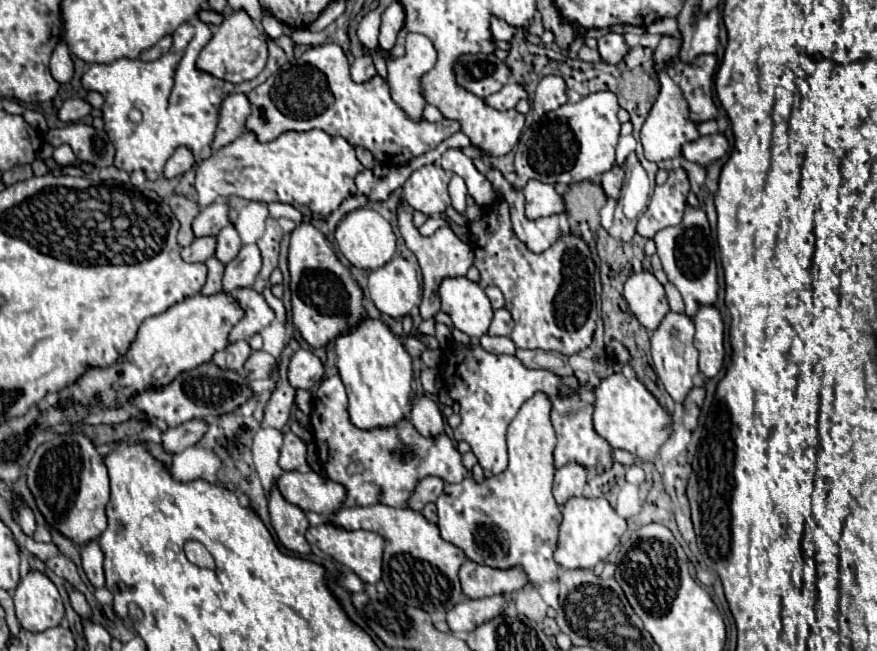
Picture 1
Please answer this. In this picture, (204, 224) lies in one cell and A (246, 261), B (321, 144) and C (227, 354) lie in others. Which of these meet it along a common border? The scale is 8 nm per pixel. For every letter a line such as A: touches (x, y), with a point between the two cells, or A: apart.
A: apart
B: touches (212, 202)
C: apart

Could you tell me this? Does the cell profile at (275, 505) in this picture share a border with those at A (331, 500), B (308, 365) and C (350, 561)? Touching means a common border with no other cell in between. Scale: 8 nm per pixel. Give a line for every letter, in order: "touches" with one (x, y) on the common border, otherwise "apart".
A: touches (290, 502)
B: apart
C: touches (306, 538)

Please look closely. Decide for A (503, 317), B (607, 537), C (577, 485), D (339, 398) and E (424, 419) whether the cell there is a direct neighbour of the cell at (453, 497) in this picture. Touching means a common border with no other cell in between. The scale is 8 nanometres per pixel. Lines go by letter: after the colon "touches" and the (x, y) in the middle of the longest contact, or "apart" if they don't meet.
A: apart
B: touches (557, 541)
C: touches (552, 493)
D: touches (458, 482)
E: apart

